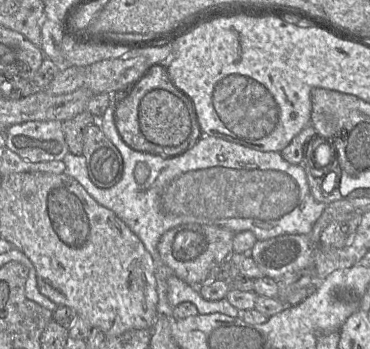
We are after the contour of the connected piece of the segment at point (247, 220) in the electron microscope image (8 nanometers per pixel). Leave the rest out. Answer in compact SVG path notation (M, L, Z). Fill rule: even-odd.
M127 92L111 94L111 102L108 108L101 118L96 118L95 122L122 156L123 174L119 182L108 189L96 187L89 178L85 157L83 155L76 156L70 152L62 160L65 164L64 173L79 182L98 204L114 212L142 241L152 256L155 266L156 292L158 297L157 315L173 317L173 307L187 301L196 306L199 314L218 312L231 317L239 316L241 311L232 306L226 298L217 301L208 301L199 294L198 287L191 286L173 275L171 269L162 261L157 249L161 236L171 228L188 223L224 227L234 231L234 233L248 230L258 240L266 240L283 234L308 235L327 205L317 202L313 198L304 168L301 165L294 165L285 161L280 152L258 151L210 135L202 135L188 150L172 157L152 155L131 149L121 139L114 123L116 106L125 93ZM139 162L145 163L149 168L149 177L143 184L137 183L134 178L134 168Z

